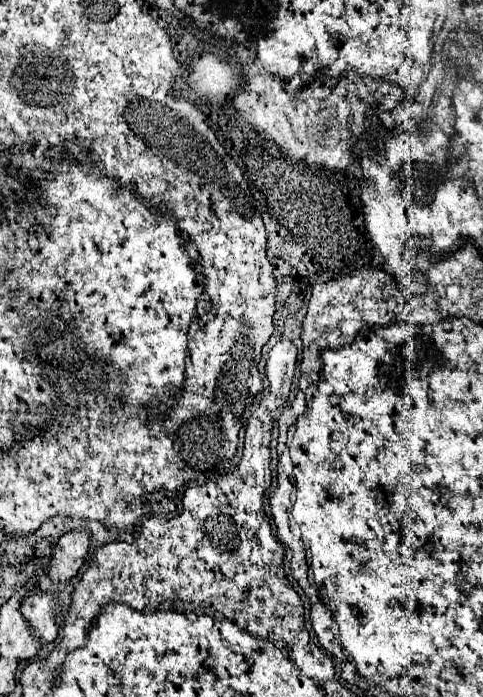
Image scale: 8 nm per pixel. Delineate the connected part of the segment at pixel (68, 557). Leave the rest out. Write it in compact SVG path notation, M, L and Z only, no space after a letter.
M69 531L53 547L49 575L55 581L69 581L77 575L89 557L91 535L87 531Z

